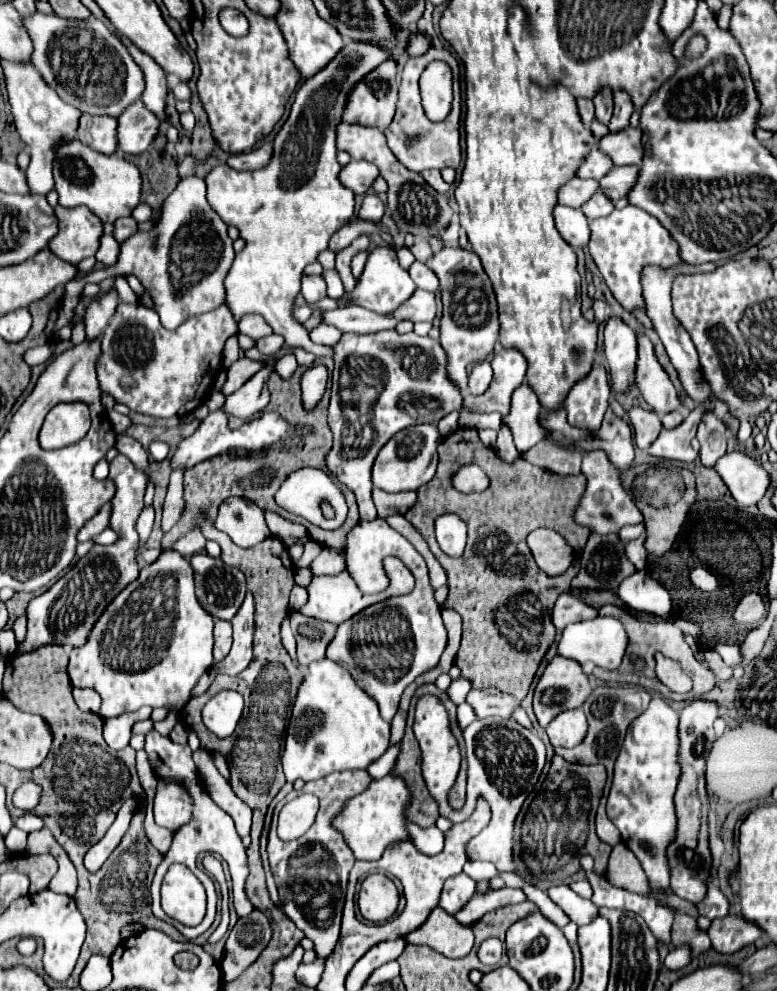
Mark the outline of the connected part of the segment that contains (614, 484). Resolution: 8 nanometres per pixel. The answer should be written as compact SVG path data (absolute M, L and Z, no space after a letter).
M601 450L585 452L583 454L583 474L587 476L587 492L583 494L577 506L577 512L575 512L575 520L579 524L589 526L593 532L599 532L599 534L611 534L611 532L619 532L623 526L639 524L643 520L641 510L635 506L633 498L627 494L627 490L621 484L617 466L611 464L605 452Z

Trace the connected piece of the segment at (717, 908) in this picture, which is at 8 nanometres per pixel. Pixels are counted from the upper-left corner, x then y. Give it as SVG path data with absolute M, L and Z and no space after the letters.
M709 882L707 898L697 904L697 910L699 910L701 916L707 916L709 920L715 920L715 918L725 918L729 914L729 906L731 904L729 904L727 896L713 882Z

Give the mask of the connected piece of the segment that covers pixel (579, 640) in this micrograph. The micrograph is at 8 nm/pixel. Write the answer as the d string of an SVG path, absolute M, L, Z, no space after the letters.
M597 616L593 620L583 620L583 622L569 624L561 634L557 650L559 650L561 656L577 660L584 672L591 675L595 667L609 668L609 670L619 668L621 658L623 658L625 648L627 648L627 642L629 640L627 640L625 628L617 618L613 618L613 616Z

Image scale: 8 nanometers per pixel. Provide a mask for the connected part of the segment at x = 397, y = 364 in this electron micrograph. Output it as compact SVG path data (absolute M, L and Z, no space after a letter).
M393 330L377 332L377 334L343 334L335 348L335 370L333 370L333 386L331 386L331 406L329 406L329 426L333 430L333 448L327 454L329 472L355 492L361 520L377 518L375 504L371 500L371 466L375 462L377 452L387 444L387 440L413 424L421 422L439 422L449 412L459 412L459 420L463 428L501 428L501 414L475 414L463 406L461 390L447 376L447 356L441 344L429 336L421 338L415 332L399 336Z

